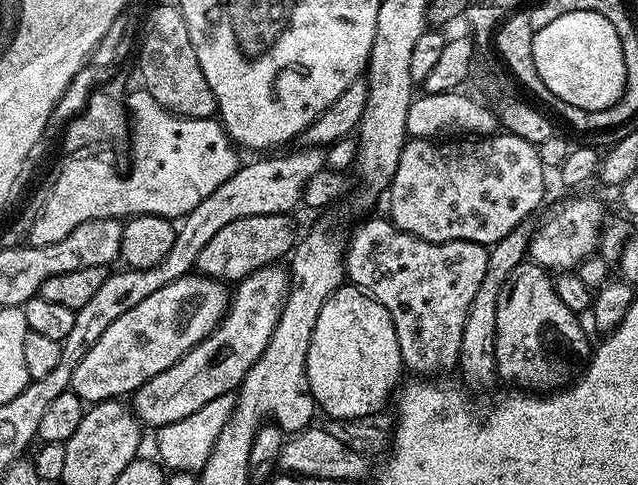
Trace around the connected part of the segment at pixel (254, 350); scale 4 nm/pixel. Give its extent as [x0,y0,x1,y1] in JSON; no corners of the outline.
[131,263,289,430]

